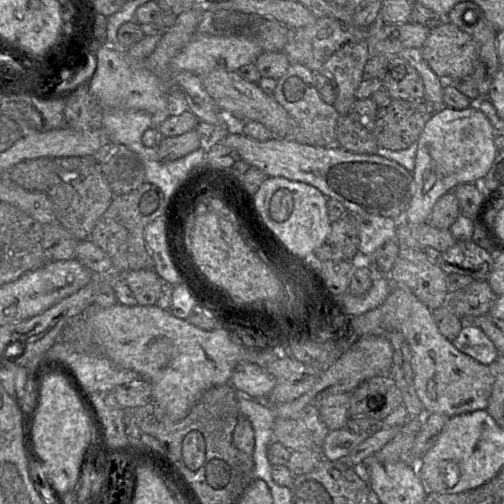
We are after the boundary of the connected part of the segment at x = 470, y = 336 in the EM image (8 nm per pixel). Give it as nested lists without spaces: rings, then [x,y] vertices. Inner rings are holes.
[[[464,325],[453,344],[460,352],[487,366],[499,356],[491,340],[475,325]]]

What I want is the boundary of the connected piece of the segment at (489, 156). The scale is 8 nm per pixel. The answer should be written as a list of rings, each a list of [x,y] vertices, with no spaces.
[[[474,105],[463,110],[455,110],[449,107],[438,109],[426,123],[417,141],[415,167],[412,172],[414,192],[402,220],[410,224],[428,222],[432,208],[441,196],[448,192],[453,192],[460,184],[480,183],[498,153],[494,142],[495,136],[496,130],[489,119]]]

